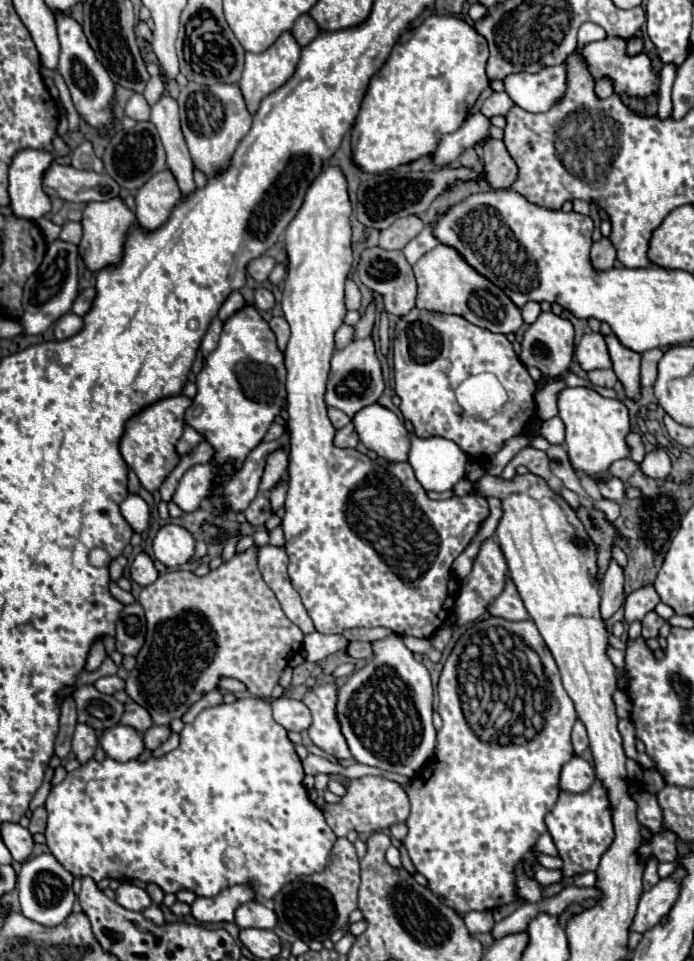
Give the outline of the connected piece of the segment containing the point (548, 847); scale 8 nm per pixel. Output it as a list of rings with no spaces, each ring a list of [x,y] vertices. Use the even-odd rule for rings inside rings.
[[[545,832],[538,838],[533,850],[550,856],[558,856],[558,851],[553,843],[551,835],[548,832]]]

